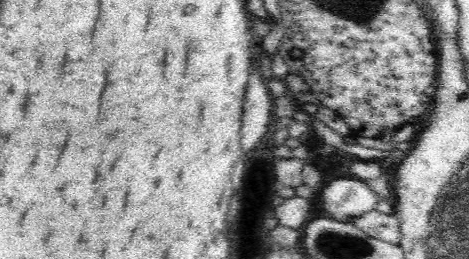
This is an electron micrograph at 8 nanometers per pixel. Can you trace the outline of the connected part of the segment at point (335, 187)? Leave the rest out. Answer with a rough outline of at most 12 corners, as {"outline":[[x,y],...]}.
{"outline":[[352,176],[322,189],[327,215],[345,223],[374,211],[381,200]]}

